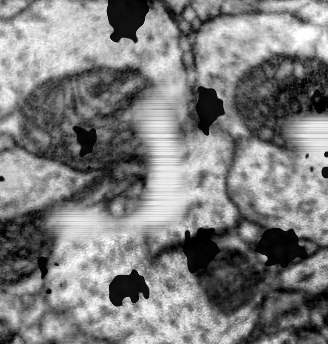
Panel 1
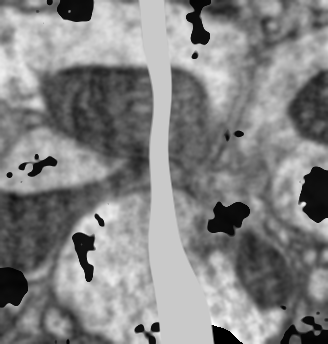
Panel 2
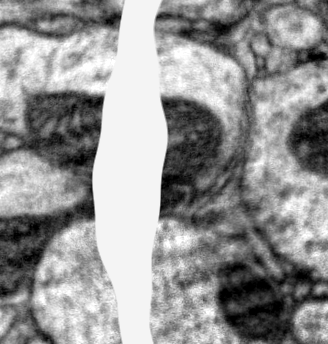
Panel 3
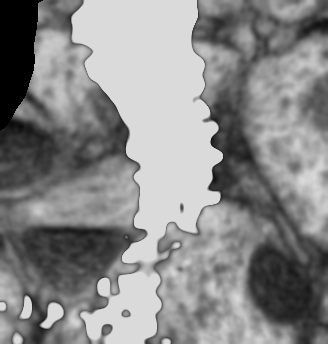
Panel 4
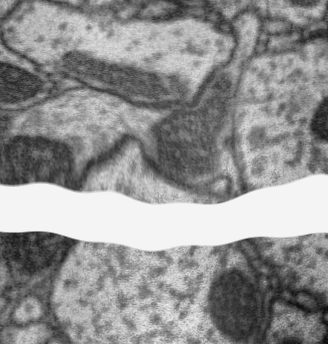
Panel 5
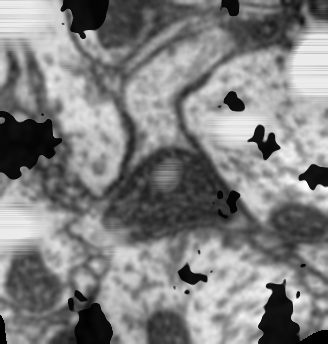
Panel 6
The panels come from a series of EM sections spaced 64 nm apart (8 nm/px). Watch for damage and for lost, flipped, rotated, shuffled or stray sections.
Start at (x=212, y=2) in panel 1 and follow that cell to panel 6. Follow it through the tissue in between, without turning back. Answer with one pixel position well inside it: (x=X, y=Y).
(x=98, y=265)

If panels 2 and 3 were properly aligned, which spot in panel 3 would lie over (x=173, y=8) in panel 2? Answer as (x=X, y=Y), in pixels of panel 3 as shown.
(x=177, y=40)

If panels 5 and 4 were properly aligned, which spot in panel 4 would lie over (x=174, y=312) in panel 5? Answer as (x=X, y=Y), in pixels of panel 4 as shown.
(x=218, y=288)

